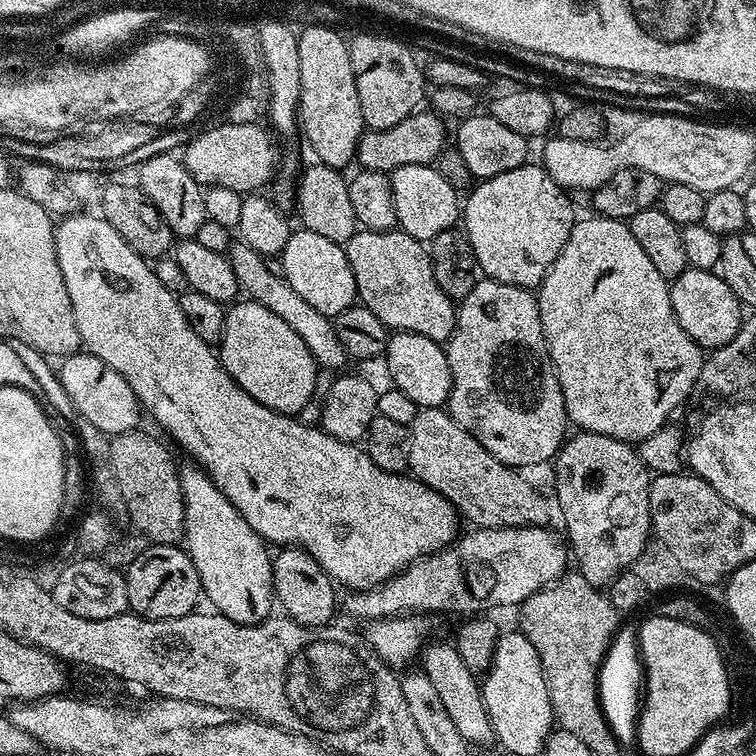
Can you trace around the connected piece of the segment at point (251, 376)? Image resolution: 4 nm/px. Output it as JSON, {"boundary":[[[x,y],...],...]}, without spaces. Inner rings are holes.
{"boundary":[[[244,298],[227,309],[226,330],[218,345],[221,364],[250,398],[275,412],[298,414],[317,395],[318,365],[310,349],[289,325],[258,301]]]}

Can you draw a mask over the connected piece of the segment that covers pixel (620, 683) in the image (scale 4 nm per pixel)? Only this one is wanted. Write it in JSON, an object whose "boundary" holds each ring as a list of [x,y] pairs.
{"boundary":[[[635,625],[619,627],[611,646],[600,664],[599,702],[606,714],[607,724],[615,734],[617,743],[627,746],[638,736],[639,710],[642,706],[644,684],[643,663],[639,657],[638,630]]]}

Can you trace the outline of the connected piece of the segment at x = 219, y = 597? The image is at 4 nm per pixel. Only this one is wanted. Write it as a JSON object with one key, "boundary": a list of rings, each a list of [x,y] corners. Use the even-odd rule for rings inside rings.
{"boundary":[[[195,463],[179,469],[180,489],[184,495],[184,534],[183,543],[186,545],[188,556],[194,562],[194,570],[200,575],[200,590],[205,601],[209,600],[211,607],[221,616],[230,618],[230,622],[239,624],[260,624],[273,615],[274,595],[272,589],[273,557],[266,541],[255,532],[238,514],[238,510],[228,501],[226,494],[218,490],[218,486],[209,478],[208,473]]]}

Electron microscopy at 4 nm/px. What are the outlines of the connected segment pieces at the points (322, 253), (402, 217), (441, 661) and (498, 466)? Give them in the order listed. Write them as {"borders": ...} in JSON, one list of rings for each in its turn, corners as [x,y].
{"borders":[[[[303,230],[293,231],[278,263],[284,267],[282,277],[285,282],[303,301],[314,306],[322,315],[334,318],[357,303],[356,283],[350,270],[350,262],[343,247],[330,242],[330,238],[322,238],[322,234]]],[[[432,164],[395,168],[390,173],[390,179],[399,231],[421,242],[430,242],[457,223],[462,212],[461,201],[456,201],[457,189],[452,188],[450,182],[446,182],[446,178],[442,178],[442,174],[438,174]]],[[[425,643],[419,657],[418,664],[423,672],[430,678],[431,685],[442,701],[442,706],[446,706],[447,713],[454,722],[454,727],[458,729],[458,734],[469,746],[476,744],[492,744],[492,723],[490,714],[486,714],[484,705],[484,694],[477,677],[468,669],[466,662],[462,662],[462,654],[458,654],[455,643],[432,644]]],[[[444,408],[419,409],[410,425],[410,433],[408,468],[411,475],[445,496],[456,507],[457,513],[467,523],[468,520],[472,523],[469,525],[476,528],[526,528],[549,523],[548,504],[540,497],[539,490],[524,477],[527,475],[498,462],[498,458],[494,458],[494,454],[490,454],[468,431],[458,426],[458,422]]]]}

